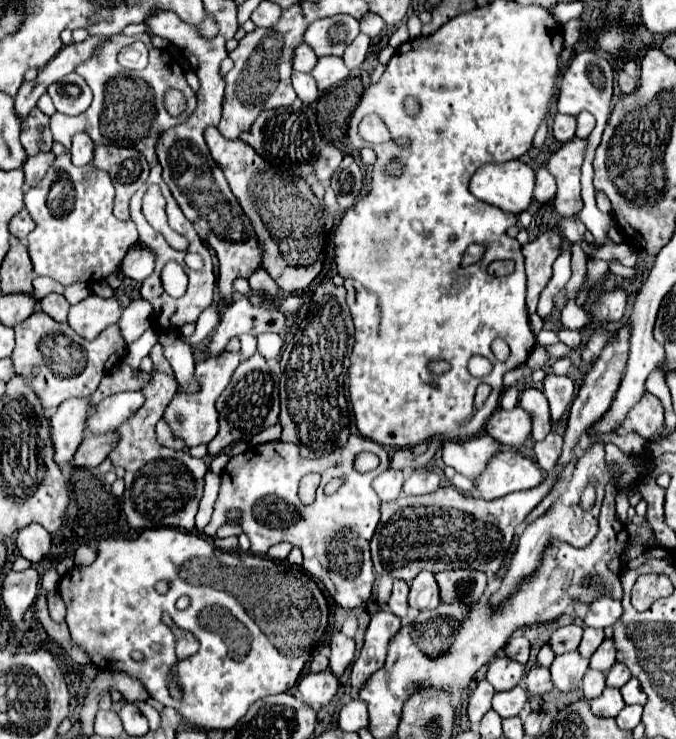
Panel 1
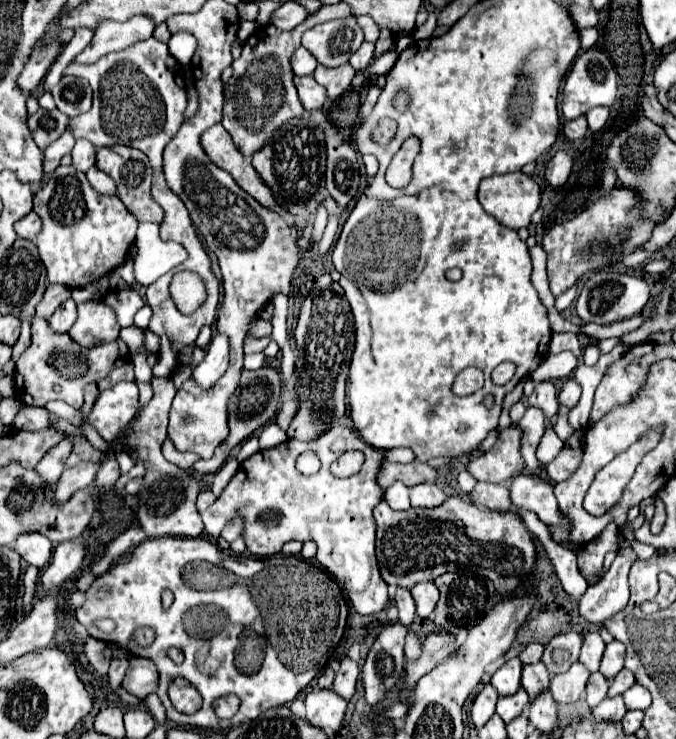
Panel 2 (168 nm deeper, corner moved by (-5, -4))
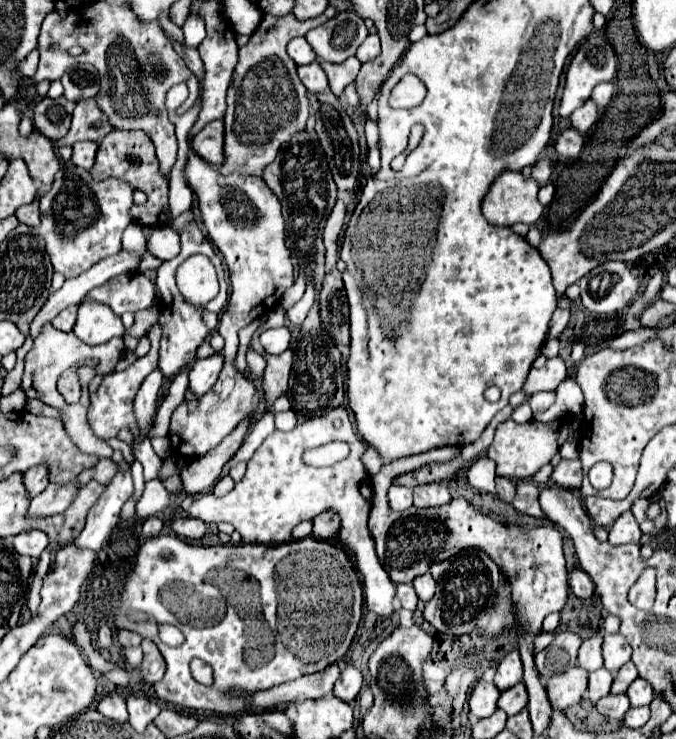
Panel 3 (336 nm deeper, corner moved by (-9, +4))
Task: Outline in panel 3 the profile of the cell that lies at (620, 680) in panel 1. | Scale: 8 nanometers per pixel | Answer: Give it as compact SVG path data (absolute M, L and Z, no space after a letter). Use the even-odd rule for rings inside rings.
M631 661L625 663L625 665L617 671L617 675L615 675L615 679L613 679L611 693L625 693L627 687L629 687L637 677L639 677L639 675L637 675L637 667L635 667Z

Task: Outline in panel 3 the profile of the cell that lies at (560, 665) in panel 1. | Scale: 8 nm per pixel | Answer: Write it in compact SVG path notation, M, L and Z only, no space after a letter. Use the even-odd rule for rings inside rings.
M579 665L569 667L567 671L553 675L547 681L547 695L555 709L565 711L567 707L579 703L587 691L587 671Z

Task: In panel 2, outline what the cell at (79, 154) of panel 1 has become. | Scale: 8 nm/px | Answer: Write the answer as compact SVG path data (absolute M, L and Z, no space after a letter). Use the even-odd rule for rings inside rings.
M77 139L71 157L73 157L73 167L85 173L95 165L95 147L87 139Z

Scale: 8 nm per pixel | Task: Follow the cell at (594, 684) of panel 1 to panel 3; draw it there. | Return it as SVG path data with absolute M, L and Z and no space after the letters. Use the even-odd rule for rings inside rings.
M605 667L589 673L589 689L587 691L589 691L591 703L597 703L601 697L609 695L611 681L613 681L613 677L611 677L611 673Z

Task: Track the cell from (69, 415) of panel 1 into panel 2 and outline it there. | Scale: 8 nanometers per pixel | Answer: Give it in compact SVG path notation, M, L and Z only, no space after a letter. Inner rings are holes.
M63 439L59 445L55 445L53 449L49 449L45 453L45 457L37 463L35 471L41 475L43 483L47 485L55 485L57 479L61 477L63 469L65 469L65 459L71 453L71 441Z

